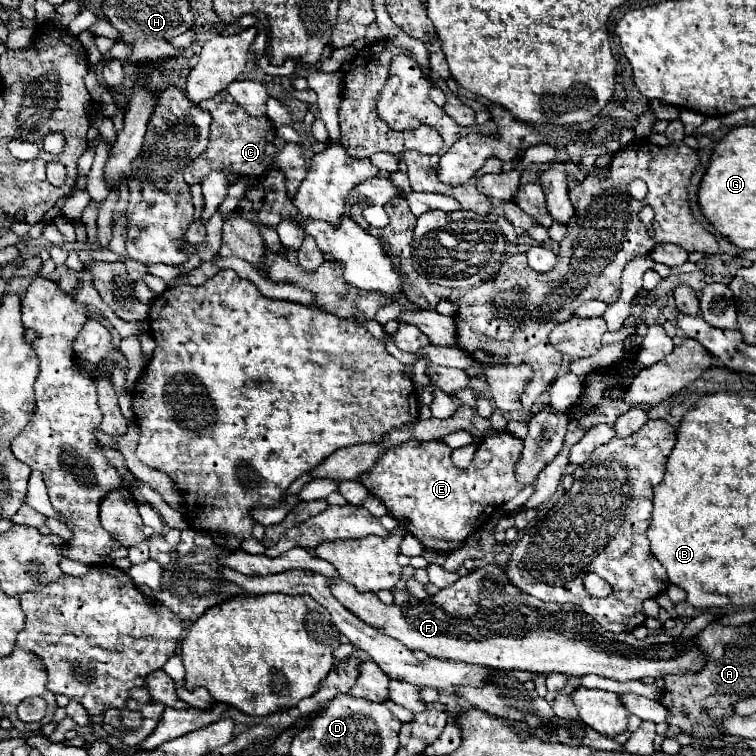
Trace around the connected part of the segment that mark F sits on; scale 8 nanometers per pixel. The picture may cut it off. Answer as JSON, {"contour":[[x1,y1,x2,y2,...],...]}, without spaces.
{"contour":[[490,563,482,569,474,569,472,573,460,577,456,583,440,589,436,595,420,601,410,597,408,603,402,605,384,605,374,593,358,593,354,585,348,585,344,579,328,579,330,593,356,617,364,623,372,625,380,633,394,637,404,643,410,651,422,649,430,657,452,659,464,663,480,663,490,665,494,669,522,669,532,673,564,673,572,677,582,677,588,673,596,673,602,677,610,677,616,681,644,679,644,677,664,677,668,673,698,673,702,665,706,665,706,655,696,647,694,639,672,637,672,635,654,635,646,639,636,639,632,633,610,633,602,629,592,617,584,615,572,603,544,603,536,597,530,597,516,589,502,567]]}

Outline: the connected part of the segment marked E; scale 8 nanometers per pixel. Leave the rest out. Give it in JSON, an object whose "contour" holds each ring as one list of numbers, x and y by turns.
{"contour":[[510,433,490,435,478,445,468,469,458,469,450,459,452,449,444,441,408,441,398,447,386,449,376,461,376,465,360,477,360,481,370,495,378,497,386,505,388,513,398,519,400,527,418,537,424,547,438,551,454,551,466,543,468,535,482,529,504,501,512,499,522,489,522,485,514,477,514,465,520,457,520,451,522,439]]}

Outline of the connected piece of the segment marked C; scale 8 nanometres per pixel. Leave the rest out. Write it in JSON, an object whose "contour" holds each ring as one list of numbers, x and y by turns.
{"contour":[[228,91,218,93,214,99,206,99,200,103,202,109,206,109,212,115,212,125,210,125,210,143,206,153,210,157,196,157,186,169,184,169,184,181,188,185,202,185,204,177,212,171,224,171,228,173,228,185,234,185,240,179,252,177,260,179,266,177,272,169,282,171,286,177,286,193,292,199,300,187,300,183,306,177,306,161,302,147,296,143,286,143,282,149,274,145,276,137,276,127,268,117,252,117,248,115,232,97]]}

